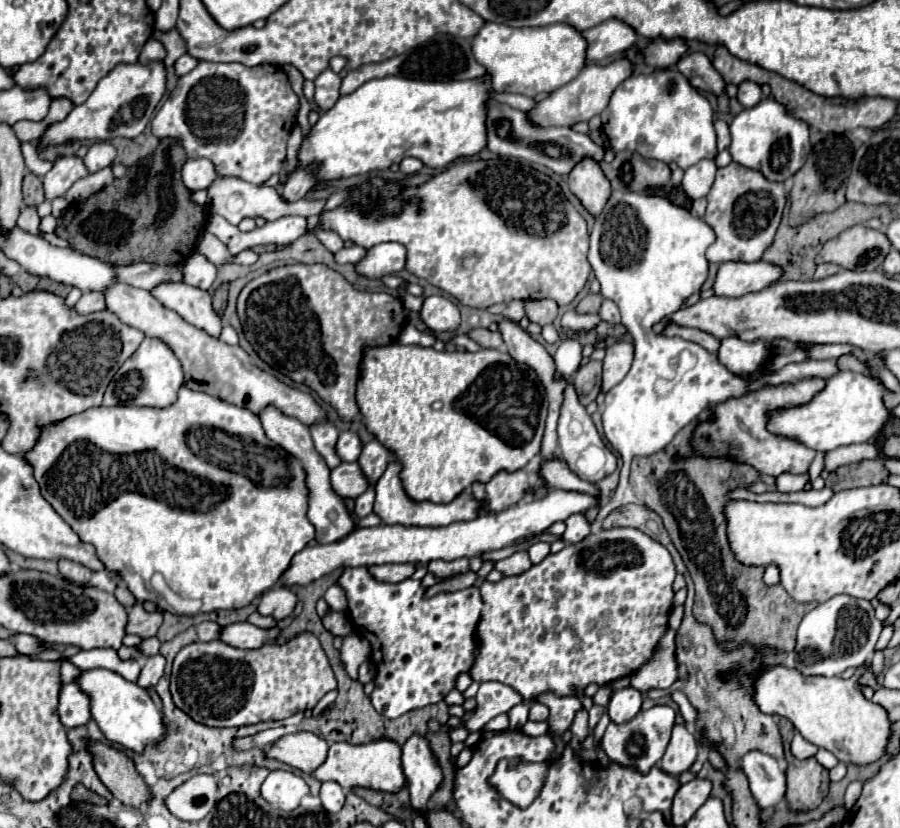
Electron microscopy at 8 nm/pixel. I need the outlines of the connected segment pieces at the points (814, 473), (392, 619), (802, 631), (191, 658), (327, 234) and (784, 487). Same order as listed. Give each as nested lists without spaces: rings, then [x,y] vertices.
[[[817,452],[816,457],[814,458],[808,470],[811,481],[819,477],[821,474],[821,471],[824,470],[824,458],[825,458],[824,452]]]
[[[345,569],[337,581],[347,591],[349,615],[353,627],[371,643],[373,653],[371,659],[377,667],[375,675],[375,691],[371,693],[371,703],[377,713],[387,719],[397,719],[399,715],[419,709],[431,703],[439,703],[445,695],[455,687],[455,677],[459,673],[467,673],[475,659],[475,627],[481,617],[481,595],[477,587],[467,587],[453,593],[439,593],[435,597],[425,599],[419,581],[405,579],[401,583],[379,583],[375,581],[367,569]]]
[[[835,595],[803,617],[797,631],[795,669],[803,675],[835,677],[849,667],[859,667],[873,655],[881,629],[881,621],[875,617],[875,609],[869,601]]]
[[[303,633],[285,645],[269,643],[261,649],[237,649],[221,639],[209,643],[195,641],[177,653],[171,673],[171,695],[175,705],[197,723],[209,727],[241,727],[269,719],[285,719],[299,709],[313,709],[317,701],[331,689],[337,689],[333,669],[319,639],[311,633]]]
[[[315,229],[315,235],[317,235],[317,239],[319,239],[331,253],[335,253],[335,251],[339,251],[339,249],[343,247],[343,239],[341,239],[337,233],[333,233],[333,231]]]
[[[781,473],[781,475],[775,479],[777,489],[783,491],[783,493],[801,491],[807,481],[809,481],[809,475],[793,475],[793,473]]]

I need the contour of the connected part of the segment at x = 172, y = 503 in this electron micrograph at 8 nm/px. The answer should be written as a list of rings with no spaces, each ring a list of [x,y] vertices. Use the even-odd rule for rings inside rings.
[[[187,387],[179,389],[177,401],[163,409],[153,407],[133,407],[133,405],[115,405],[115,407],[95,407],[75,417],[67,417],[67,421],[59,421],[59,425],[43,425],[39,429],[39,441],[23,453],[23,459],[33,467],[35,481],[41,487],[41,495],[51,503],[51,507],[73,527],[73,531],[81,537],[81,541],[95,545],[99,559],[107,569],[117,571],[121,579],[127,583],[137,601],[153,601],[151,577],[161,573],[165,583],[173,593],[183,599],[201,599],[201,611],[219,611],[219,609],[239,609],[249,605],[257,595],[271,589],[281,573],[289,567],[289,561],[295,553],[299,553],[313,537],[315,529],[307,519],[307,487],[305,487],[305,471],[301,463],[287,455],[279,445],[275,445],[263,431],[261,421],[249,409],[235,407],[207,393],[191,391]]]

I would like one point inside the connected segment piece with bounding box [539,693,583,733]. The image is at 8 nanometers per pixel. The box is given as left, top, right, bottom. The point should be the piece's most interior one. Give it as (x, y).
(563, 709)

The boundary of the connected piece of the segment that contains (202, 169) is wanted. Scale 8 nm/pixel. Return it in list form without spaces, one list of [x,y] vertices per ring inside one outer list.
[[[189,159],[183,165],[183,183],[191,191],[209,189],[215,177],[219,177],[219,173],[215,171],[215,165],[211,165],[209,159]]]

